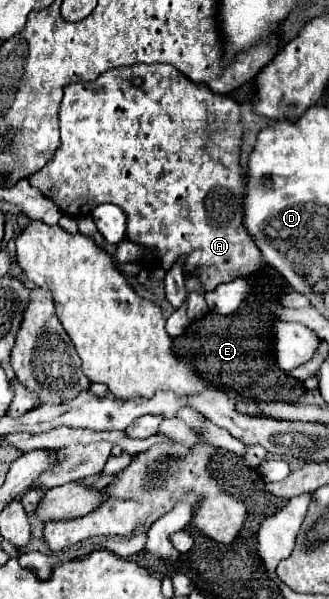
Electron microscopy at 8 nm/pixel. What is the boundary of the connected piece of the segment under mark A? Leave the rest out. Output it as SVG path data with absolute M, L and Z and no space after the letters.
M134 65L134 67L122 67L114 71L106 71L100 75L94 83L74 83L68 85L64 91L64 99L60 105L60 147L54 153L52 161L48 161L38 173L34 173L28 181L32 187L42 191L46 197L50 197L64 215L70 215L74 219L86 217L102 203L118 205L128 215L128 229L126 237L134 243L152 247L158 251L156 263L160 263L164 269L170 269L172 263L178 257L186 255L184 271L198 271L206 291L216 289L220 283L228 283L236 277L254 277L258 275L266 263L262 261L262 255L246 229L242 227L242 195L244 195L244 171L238 165L238 153L242 145L242 123L240 123L240 109L234 99L228 95L216 95L206 85L196 85L188 77L182 77L172 65Z

